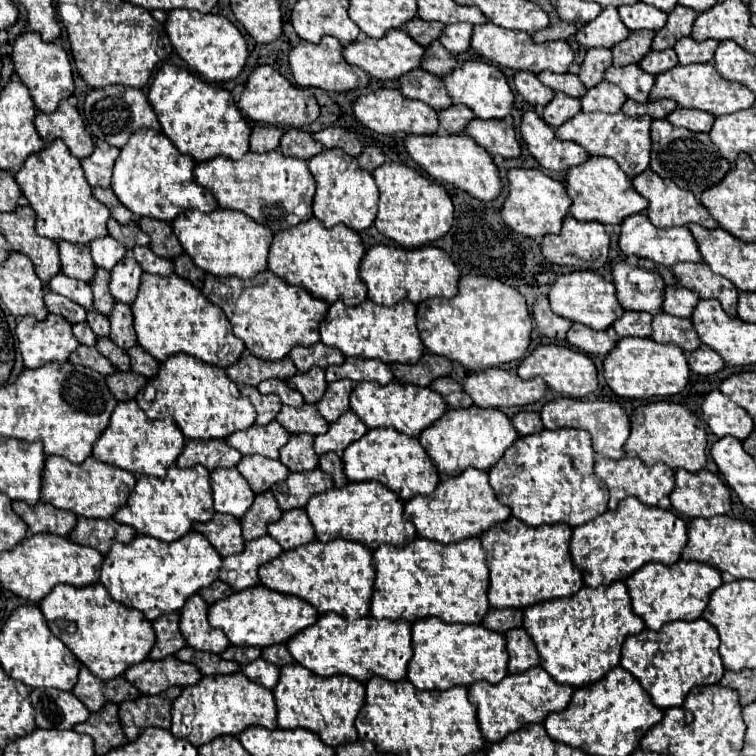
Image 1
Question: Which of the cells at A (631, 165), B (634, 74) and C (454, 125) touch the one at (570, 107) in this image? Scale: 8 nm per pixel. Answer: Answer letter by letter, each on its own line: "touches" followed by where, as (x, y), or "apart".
A: touches (566, 120)
B: apart
C: apart

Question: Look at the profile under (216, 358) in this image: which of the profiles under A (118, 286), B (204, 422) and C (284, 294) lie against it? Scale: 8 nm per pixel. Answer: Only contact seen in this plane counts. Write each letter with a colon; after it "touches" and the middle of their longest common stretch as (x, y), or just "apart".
A: touches (137, 289)
B: touches (194, 357)
C: touches (226, 317)

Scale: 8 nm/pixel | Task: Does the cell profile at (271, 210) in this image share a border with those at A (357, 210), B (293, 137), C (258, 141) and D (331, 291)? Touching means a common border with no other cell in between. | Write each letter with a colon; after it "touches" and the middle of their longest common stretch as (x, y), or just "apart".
A: touches (315, 187)
B: touches (291, 156)
C: touches (263, 152)
D: touches (293, 225)

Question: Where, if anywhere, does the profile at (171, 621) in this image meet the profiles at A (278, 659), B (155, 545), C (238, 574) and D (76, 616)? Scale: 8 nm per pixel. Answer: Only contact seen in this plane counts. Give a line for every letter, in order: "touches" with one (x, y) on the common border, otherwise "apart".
A: apart
B: touches (165, 613)
C: apart
D: touches (154, 637)

